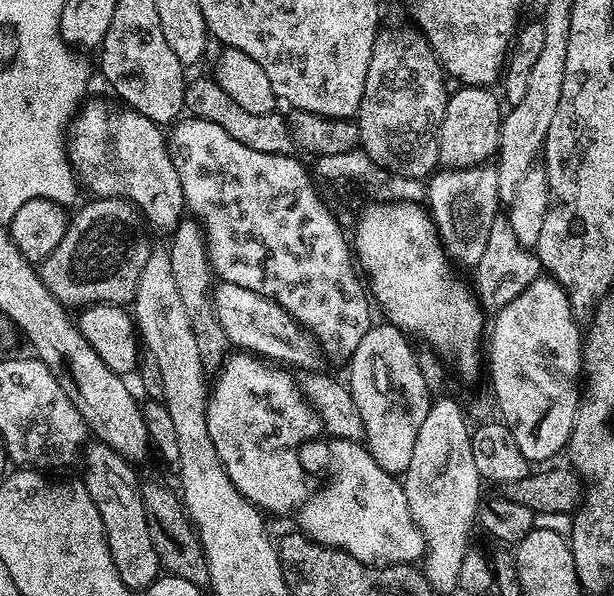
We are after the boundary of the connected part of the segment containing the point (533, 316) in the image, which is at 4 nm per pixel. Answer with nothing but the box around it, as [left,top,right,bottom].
[486,275,582,463]

